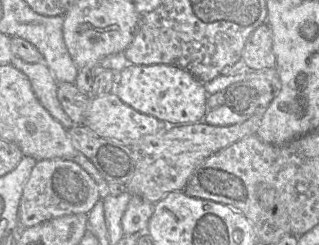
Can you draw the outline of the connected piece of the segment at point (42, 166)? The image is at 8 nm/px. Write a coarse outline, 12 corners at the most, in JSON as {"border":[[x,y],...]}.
{"border":[[72,159],[39,160],[23,190],[29,228],[88,215],[100,199]]}

